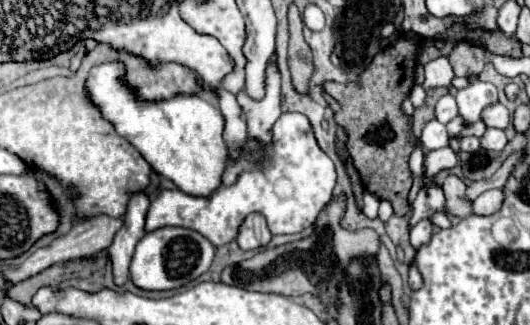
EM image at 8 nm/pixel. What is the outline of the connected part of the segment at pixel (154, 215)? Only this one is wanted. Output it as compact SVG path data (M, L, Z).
M285 112L273 126L273 142L265 150L259 150L257 144L249 140L243 146L241 158L237 162L227 162L223 184L207 198L195 198L181 190L163 190L151 202L145 218L145 232L149 234L141 240L237 238L241 220L251 212L261 212L273 234L299 234L309 228L329 204L333 186L335 166L317 146L309 120L299 112Z

